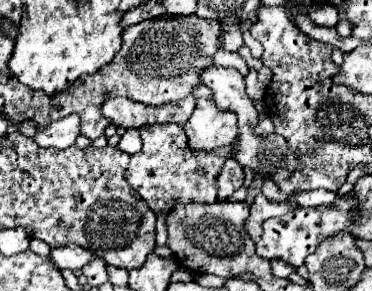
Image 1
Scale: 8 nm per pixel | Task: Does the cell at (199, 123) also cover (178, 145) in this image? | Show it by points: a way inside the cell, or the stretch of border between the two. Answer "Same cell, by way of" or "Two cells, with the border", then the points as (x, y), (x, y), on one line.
Two cells, with the border (183, 127), (188, 139), (189, 147), (192, 147), (193, 151), (215, 151), (215, 149), (218, 149), (219, 147), (228, 147), (230, 144), (235, 143)

